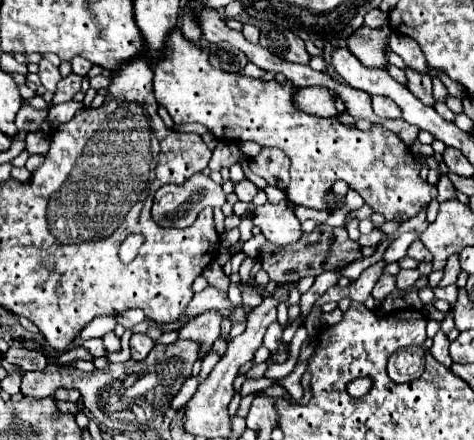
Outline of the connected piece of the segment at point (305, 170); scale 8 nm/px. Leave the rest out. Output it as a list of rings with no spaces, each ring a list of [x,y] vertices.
[[[177,28],[171,32],[165,56],[155,68],[153,90],[157,104],[171,114],[175,124],[199,122],[205,124],[217,140],[253,140],[261,146],[283,150],[291,158],[291,182],[285,192],[295,204],[323,210],[323,196],[331,190],[335,180],[345,180],[363,196],[365,204],[375,212],[381,212],[385,220],[393,220],[397,214],[403,216],[403,220],[409,220],[421,206],[437,198],[437,188],[421,180],[421,164],[393,132],[377,124],[369,132],[361,132],[343,126],[337,118],[303,114],[293,108],[293,84],[279,84],[275,80],[265,82],[245,74],[215,70],[209,64],[207,50],[189,44]]]

